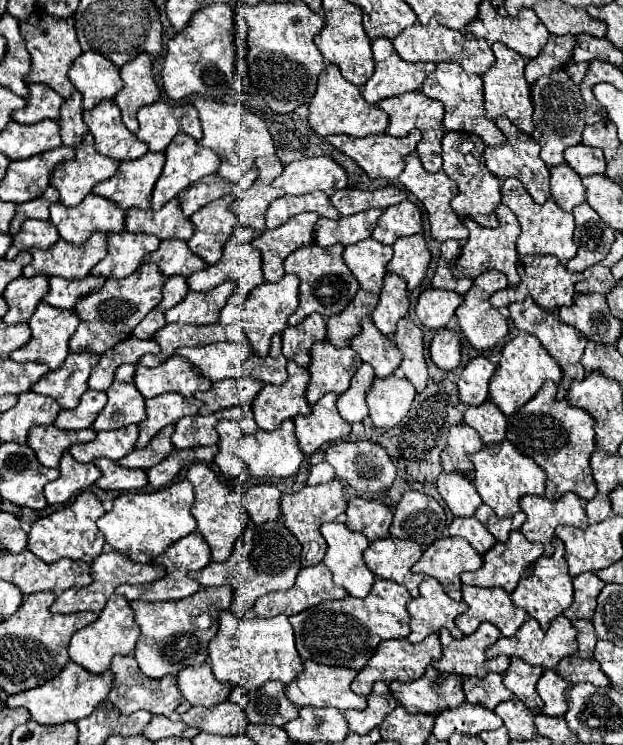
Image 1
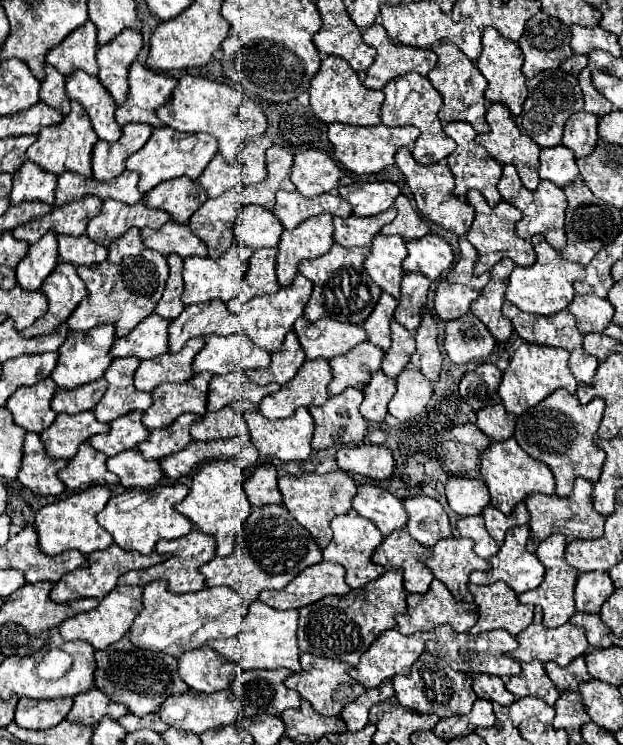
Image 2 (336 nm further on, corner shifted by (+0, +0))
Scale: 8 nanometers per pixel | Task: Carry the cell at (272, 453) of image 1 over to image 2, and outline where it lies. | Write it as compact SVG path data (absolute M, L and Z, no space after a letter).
M297 408L297 412L283 420L269 420L261 412L245 413L250 439L263 456L279 458L283 462L307 460L311 456L311 436L313 436L313 418L307 408Z

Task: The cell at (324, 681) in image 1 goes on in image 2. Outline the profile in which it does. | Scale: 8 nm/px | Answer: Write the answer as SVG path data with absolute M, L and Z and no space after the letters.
M302 653L300 663L303 669L297 674L291 674L285 680L285 686L291 690L297 690L301 698L309 700L311 706L315 708L315 712L323 714L323 716L339 716L341 710L351 704L353 700L357 700L365 688L361 684L357 684L347 672L351 670L349 664L339 662L339 660L329 660L329 658L317 657L309 653Z

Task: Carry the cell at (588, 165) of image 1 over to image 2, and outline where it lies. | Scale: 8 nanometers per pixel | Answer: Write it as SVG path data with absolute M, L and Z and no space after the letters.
M575 112L565 124L563 146L575 152L575 156L589 156L597 144L597 116L589 112Z

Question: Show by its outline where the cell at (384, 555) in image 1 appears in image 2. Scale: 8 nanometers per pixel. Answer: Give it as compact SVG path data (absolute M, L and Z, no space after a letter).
M403 528L383 538L383 542L373 552L373 562L387 568L401 568L405 572L405 590L425 594L433 574L420 560L419 551L429 550L413 540L411 534Z

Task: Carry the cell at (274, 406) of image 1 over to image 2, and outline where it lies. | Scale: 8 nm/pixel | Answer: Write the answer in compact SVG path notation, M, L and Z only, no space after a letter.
M319 358L319 360L305 360L305 364L299 368L299 372L297 372L297 376L293 380L283 384L279 392L269 394L269 396L265 396L261 400L259 410L261 410L261 414L265 418L275 420L275 418L291 416L299 406L321 406L329 398L329 390L327 390L329 382L331 382L331 366L329 366L327 360L323 360L323 358Z

